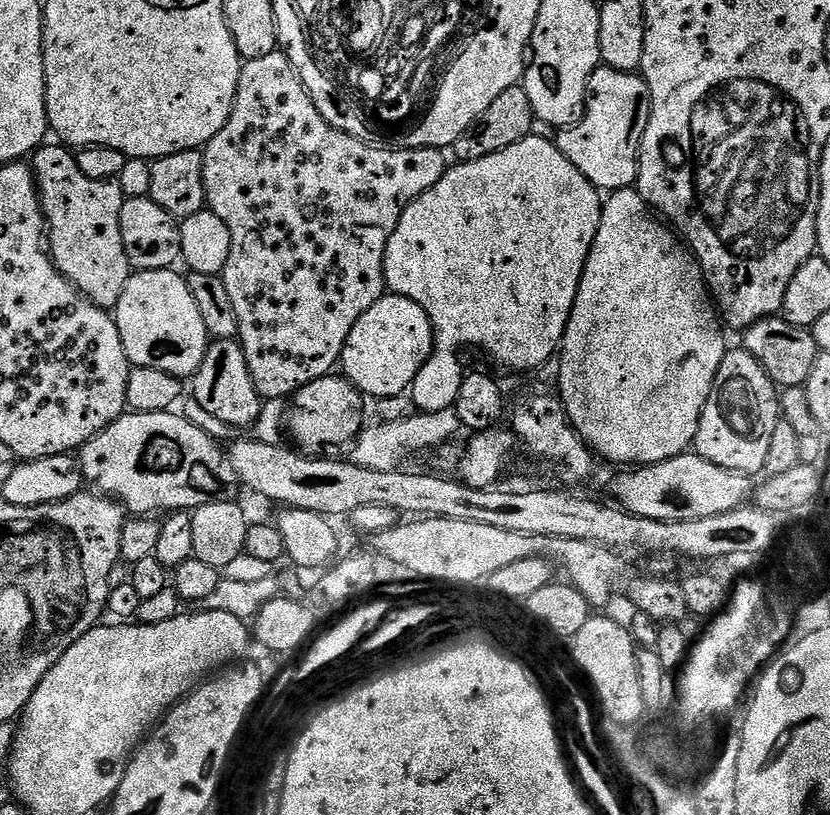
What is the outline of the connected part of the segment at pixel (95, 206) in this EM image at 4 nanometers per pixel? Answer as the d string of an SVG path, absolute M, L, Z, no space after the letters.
M48 147L36 149L30 167L44 209L46 240L50 245L52 262L79 292L99 308L115 309L130 275L120 229L120 211L126 199L124 191L119 183L111 180L86 178L79 159L67 147Z

